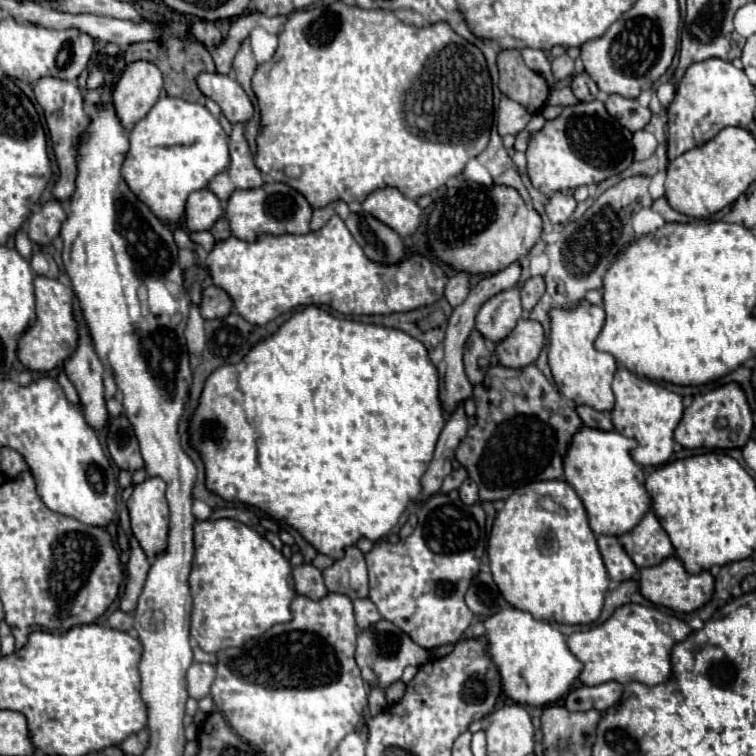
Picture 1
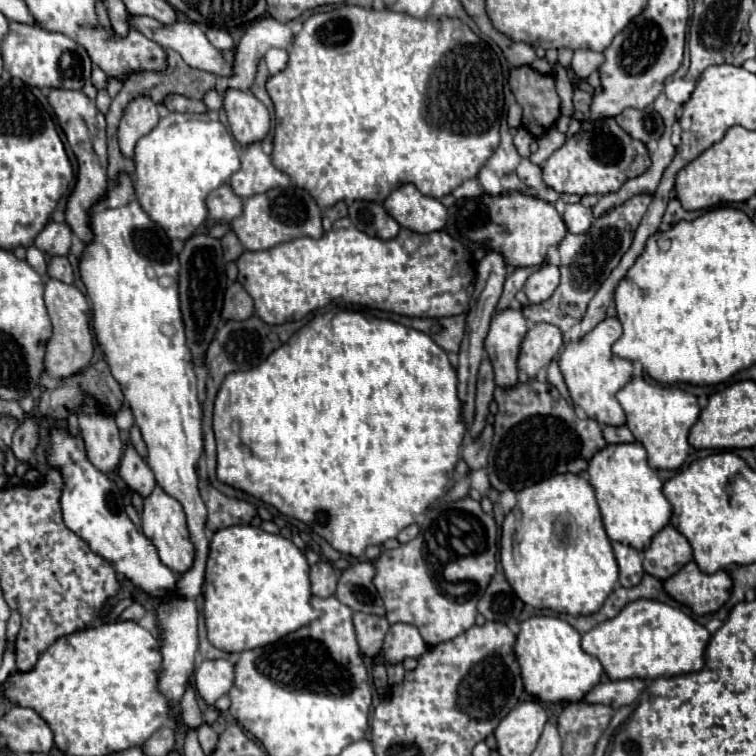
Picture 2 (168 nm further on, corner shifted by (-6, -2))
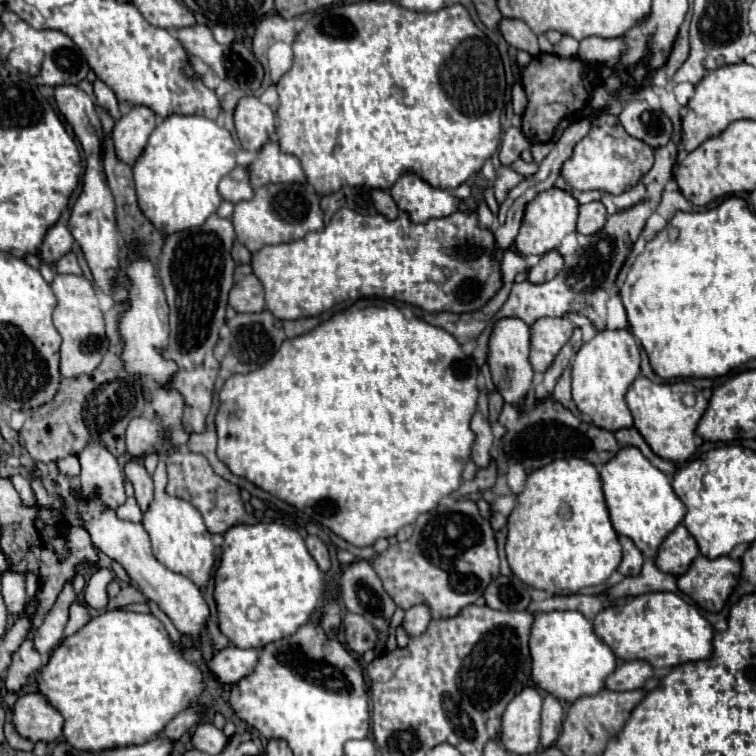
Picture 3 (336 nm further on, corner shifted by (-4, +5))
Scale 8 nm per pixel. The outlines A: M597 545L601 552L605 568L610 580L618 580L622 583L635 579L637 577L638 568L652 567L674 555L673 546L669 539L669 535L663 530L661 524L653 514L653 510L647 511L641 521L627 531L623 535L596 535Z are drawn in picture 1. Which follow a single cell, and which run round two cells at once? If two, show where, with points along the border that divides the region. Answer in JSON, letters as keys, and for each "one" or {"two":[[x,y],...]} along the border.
{"A":{"two":[[618,536],[620,545],[638,567]]}}

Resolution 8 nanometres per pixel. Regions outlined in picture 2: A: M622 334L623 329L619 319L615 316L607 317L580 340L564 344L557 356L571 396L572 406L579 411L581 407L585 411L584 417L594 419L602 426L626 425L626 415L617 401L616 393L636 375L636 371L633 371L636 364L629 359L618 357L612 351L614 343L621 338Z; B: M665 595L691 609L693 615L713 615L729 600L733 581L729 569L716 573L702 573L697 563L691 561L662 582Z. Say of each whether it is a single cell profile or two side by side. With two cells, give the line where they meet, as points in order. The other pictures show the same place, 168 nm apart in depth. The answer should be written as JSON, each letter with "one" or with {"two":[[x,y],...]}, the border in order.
{"A":"one","B":"one"}

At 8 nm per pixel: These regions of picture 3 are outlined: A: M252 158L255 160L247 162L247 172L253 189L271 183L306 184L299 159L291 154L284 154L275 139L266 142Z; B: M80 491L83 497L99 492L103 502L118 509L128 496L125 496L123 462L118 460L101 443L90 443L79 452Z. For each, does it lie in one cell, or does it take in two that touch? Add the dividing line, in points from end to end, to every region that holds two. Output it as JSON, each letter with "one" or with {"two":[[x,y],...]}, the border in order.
{"A":"one","B":"one"}

